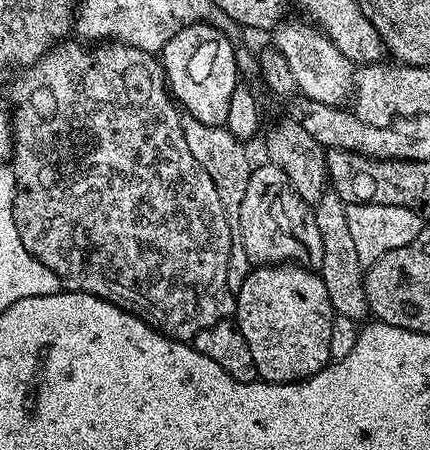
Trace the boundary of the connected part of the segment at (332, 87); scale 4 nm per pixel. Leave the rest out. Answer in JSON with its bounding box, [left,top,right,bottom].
[273,20,355,106]

